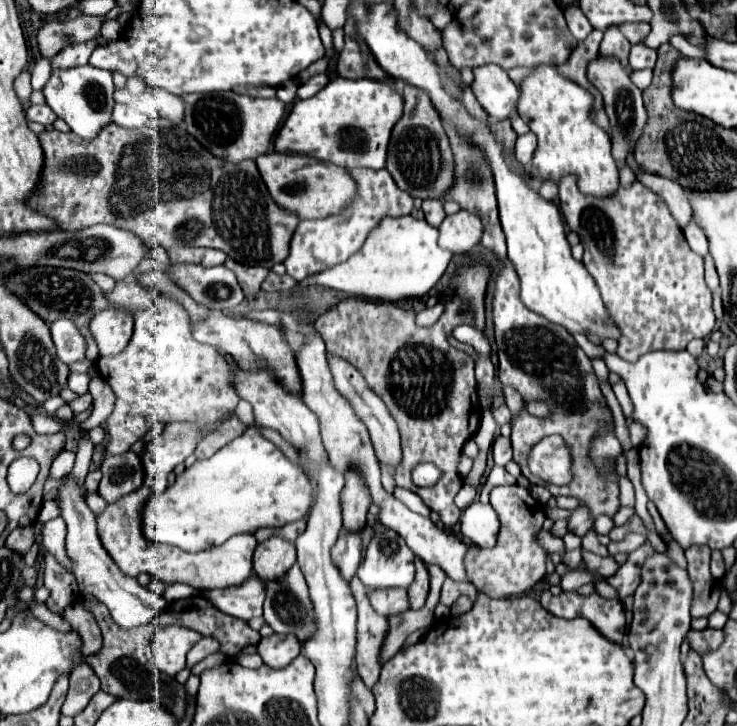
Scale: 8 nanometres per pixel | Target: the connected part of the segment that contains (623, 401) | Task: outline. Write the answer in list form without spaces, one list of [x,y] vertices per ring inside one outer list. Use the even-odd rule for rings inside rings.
[[[621,378],[615,384],[613,384],[612,390],[615,396],[617,396],[617,400],[619,400],[621,408],[623,408],[623,414],[629,418],[629,416],[631,416],[631,412],[633,412],[633,404],[631,404],[631,400],[629,400],[629,394],[627,394],[627,386],[625,386],[625,380]]]

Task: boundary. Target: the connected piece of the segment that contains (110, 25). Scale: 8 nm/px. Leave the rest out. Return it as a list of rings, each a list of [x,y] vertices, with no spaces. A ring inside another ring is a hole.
[[[109,20],[109,22],[103,24],[101,34],[103,34],[107,40],[119,40],[119,38],[121,38],[121,26],[119,26],[115,20]]]

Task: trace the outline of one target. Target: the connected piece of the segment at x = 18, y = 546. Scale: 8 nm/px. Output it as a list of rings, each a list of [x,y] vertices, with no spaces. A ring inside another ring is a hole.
[[[17,528],[17,530],[13,530],[7,536],[7,544],[5,546],[9,550],[25,556],[29,552],[29,548],[31,548],[33,542],[35,542],[35,538],[33,538],[33,530],[31,528]]]

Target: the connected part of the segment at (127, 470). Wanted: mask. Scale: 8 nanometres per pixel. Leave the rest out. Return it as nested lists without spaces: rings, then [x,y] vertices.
[[[125,452],[119,456],[105,456],[101,472],[103,478],[99,484],[99,494],[107,502],[117,502],[121,496],[139,490],[145,476],[141,458],[133,452]]]

